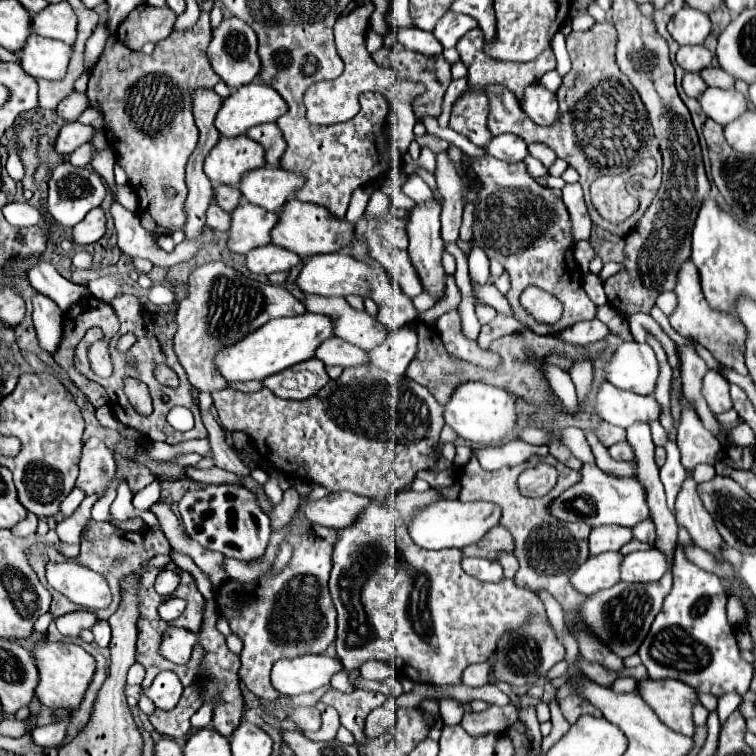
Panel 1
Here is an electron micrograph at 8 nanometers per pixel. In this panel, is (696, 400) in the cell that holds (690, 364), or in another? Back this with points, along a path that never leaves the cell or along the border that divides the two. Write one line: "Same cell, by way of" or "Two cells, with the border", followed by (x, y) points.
Same cell, by way of (693, 382)

